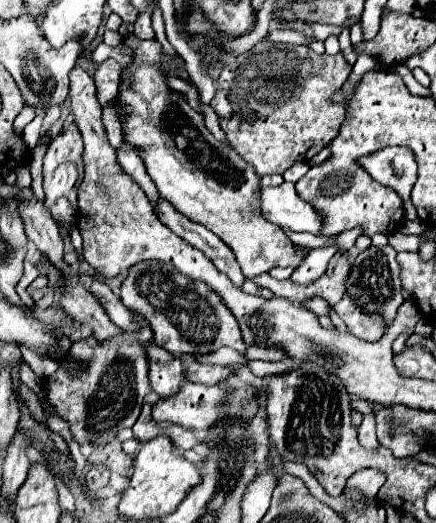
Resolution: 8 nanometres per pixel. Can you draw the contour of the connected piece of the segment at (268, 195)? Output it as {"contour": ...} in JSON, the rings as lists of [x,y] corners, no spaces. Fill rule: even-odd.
{"contour":[[[283,182],[281,186],[267,186],[259,190],[259,202],[261,212],[265,220],[287,226],[295,232],[311,232],[317,234],[321,230],[321,214],[317,214],[315,208],[311,208],[307,202],[303,202],[297,194],[291,182]]]}

